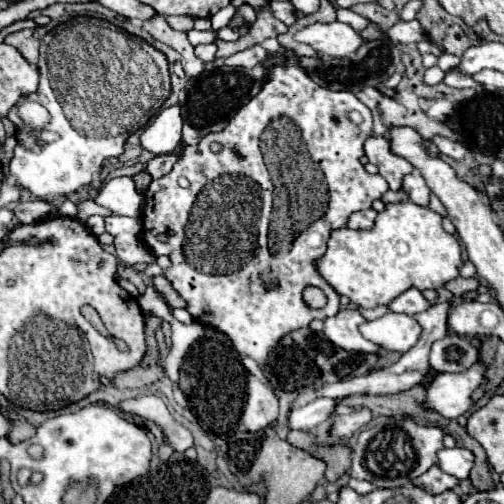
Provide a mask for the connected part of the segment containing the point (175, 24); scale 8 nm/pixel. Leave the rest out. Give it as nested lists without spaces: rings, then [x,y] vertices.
[[[169,16],[167,22],[169,22],[171,28],[183,30],[183,32],[187,32],[189,28],[193,28],[193,20],[189,16]]]

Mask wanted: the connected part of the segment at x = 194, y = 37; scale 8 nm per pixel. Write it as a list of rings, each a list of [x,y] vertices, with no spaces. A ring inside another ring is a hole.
[[[189,30],[189,32],[187,32],[187,38],[189,38],[189,42],[191,42],[193,46],[197,46],[197,44],[211,44],[211,42],[215,42],[215,36],[217,36],[215,30],[207,30],[207,32]]]

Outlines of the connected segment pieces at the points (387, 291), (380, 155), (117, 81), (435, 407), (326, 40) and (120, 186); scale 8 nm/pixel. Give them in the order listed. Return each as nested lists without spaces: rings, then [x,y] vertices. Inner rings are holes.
[[[409,200],[385,204],[369,230],[337,228],[331,232],[325,254],[315,262],[317,272],[325,278],[337,294],[347,296],[359,308],[375,308],[379,304],[389,304],[401,292],[409,288],[417,290],[437,290],[443,284],[455,280],[461,268],[461,248],[459,242],[447,234],[441,226],[441,216],[429,208],[421,208]]]
[[[371,136],[365,142],[365,156],[379,168],[379,174],[387,180],[391,190],[399,190],[403,184],[403,176],[413,172],[413,166],[405,158],[391,152],[387,138]]]
[[[77,18],[73,22],[59,24],[53,32],[45,34],[39,52],[39,90],[27,100],[45,106],[51,120],[41,130],[31,130],[23,126],[17,112],[9,112],[9,120],[19,128],[17,148],[9,168],[21,188],[29,190],[31,196],[37,196],[39,200],[47,200],[55,196],[69,196],[85,186],[91,186],[103,160],[119,156],[129,134],[145,128],[159,112],[171,94],[171,82],[165,54],[125,30],[97,18]]]
[[[477,360],[465,372],[435,374],[431,384],[427,386],[427,396],[421,406],[449,420],[459,418],[473,406],[471,394],[487,382],[485,372],[487,372],[487,364],[483,360]]]
[[[329,22],[329,24],[311,24],[295,34],[297,42],[309,44],[319,56],[327,54],[333,58],[347,58],[363,44],[361,36],[347,24]]]
[[[111,178],[95,198],[97,204],[111,210],[113,216],[139,216],[143,212],[143,196],[137,194],[131,178]]]

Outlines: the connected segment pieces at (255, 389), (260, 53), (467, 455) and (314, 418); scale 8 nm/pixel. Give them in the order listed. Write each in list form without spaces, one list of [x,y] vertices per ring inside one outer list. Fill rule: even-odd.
[[[249,376],[249,400],[243,412],[243,426],[247,432],[263,432],[277,424],[279,400],[255,376]]]
[[[251,46],[247,50],[241,50],[229,58],[223,58],[219,60],[221,64],[227,64],[227,66],[239,66],[239,68],[255,68],[261,60],[265,60],[267,52],[261,48],[261,46]]]
[[[443,448],[439,452],[439,468],[457,480],[465,480],[473,468],[473,452],[465,448]]]
[[[317,398],[303,408],[293,408],[289,414],[289,428],[291,430],[311,430],[317,424],[331,418],[331,412],[335,406],[337,406],[335,398]]]

